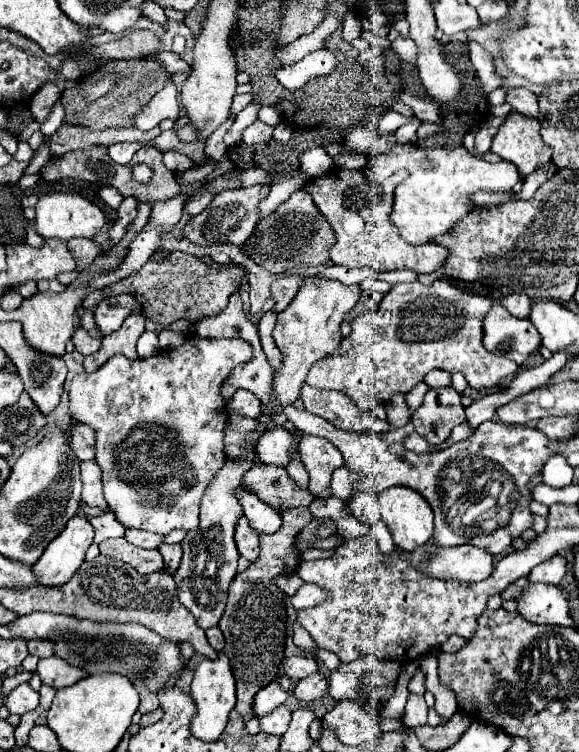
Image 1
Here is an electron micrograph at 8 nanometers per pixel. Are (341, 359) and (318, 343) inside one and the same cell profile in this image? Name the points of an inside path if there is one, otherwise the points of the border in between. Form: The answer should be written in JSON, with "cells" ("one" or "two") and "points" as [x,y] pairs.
{"cells":"two","points":[[306,381],[310,368],[313,368],[313,365],[323,357],[332,355],[343,337]]}

